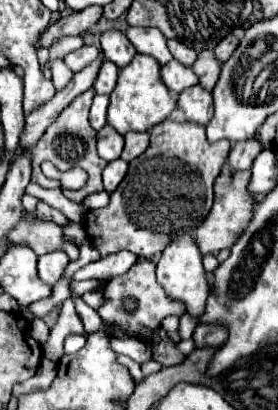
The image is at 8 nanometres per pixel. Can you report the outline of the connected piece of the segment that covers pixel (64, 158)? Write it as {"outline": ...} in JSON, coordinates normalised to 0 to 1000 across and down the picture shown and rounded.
{"outline":[[[309,220],[302,229],[288,229],[281,239],[266,239],[266,249],[252,259],[237,259],[223,268],[223,278],[165,312],[165,322],[151,327],[144,346],[115,361],[108,371],[108,400],[115,400],[115,439],[129,439],[129,449],[158,454],[158,459],[223,459],[223,449],[209,439],[173,439],[151,415],[144,415],[144,395],[151,390],[180,390],[209,415],[252,415],[259,405],[288,405],[317,420],[317,444],[288,459],[288,463],[230,463],[230,478],[259,493],[295,493],[309,478],[374,463],[367,459],[367,415],[388,395],[374,395],[353,371],[345,371],[345,317],[331,317],[324,298],[317,298],[317,268],[338,239],[338,220]]]}

